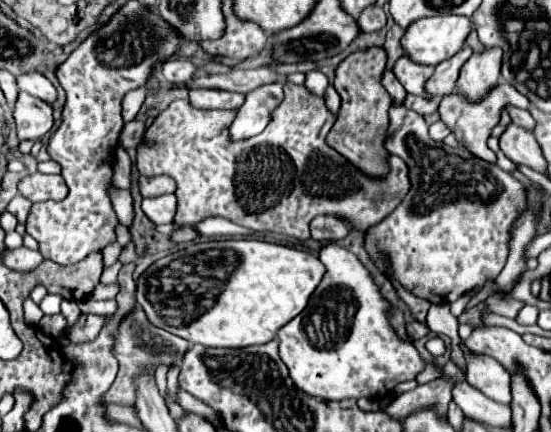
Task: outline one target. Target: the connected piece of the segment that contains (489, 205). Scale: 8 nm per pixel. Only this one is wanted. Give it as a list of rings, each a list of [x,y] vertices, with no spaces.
[[[391,107],[393,119],[389,121],[385,149],[391,155],[401,157],[409,167],[411,189],[405,199],[377,225],[365,233],[365,251],[375,267],[395,279],[409,293],[431,301],[437,295],[437,303],[453,303],[473,287],[483,287],[487,281],[495,281],[509,257],[511,231],[517,217],[525,211],[527,187],[511,173],[503,171],[497,163],[483,161],[463,145],[449,147],[441,141],[433,141],[427,133],[423,115],[401,107]]]

